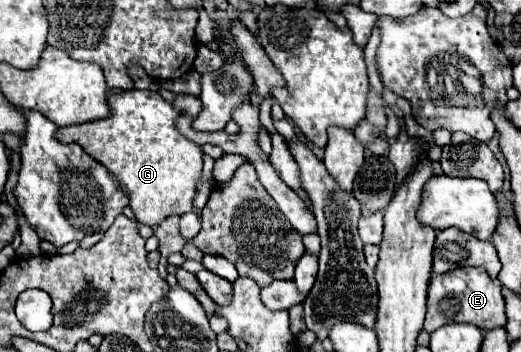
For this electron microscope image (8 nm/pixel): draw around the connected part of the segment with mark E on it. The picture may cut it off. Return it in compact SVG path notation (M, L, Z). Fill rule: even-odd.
M458 267L444 275L432 275L428 285L428 311L424 329L434 333L436 329L450 323L474 323L484 331L504 327L504 297L500 293L500 285L496 285L482 267Z

